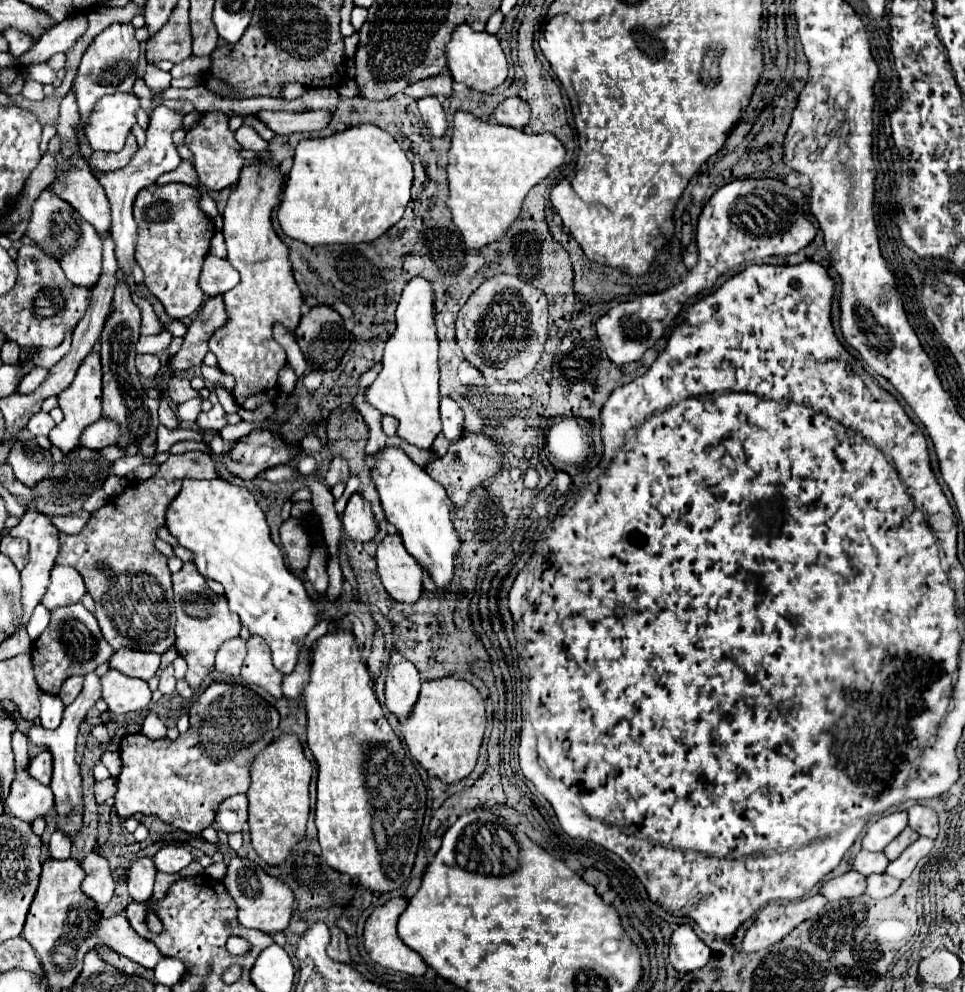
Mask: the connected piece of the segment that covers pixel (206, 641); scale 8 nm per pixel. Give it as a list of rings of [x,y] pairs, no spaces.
[[[192,562],[184,564],[180,572],[172,574],[174,582],[174,598],[176,598],[176,650],[178,654],[188,662],[188,672],[186,672],[186,682],[194,692],[202,688],[206,678],[214,670],[214,656],[218,648],[232,638],[238,638],[240,634],[240,620],[236,614],[228,610],[228,602],[224,596],[214,594],[206,582],[202,580],[202,574],[196,570]]]

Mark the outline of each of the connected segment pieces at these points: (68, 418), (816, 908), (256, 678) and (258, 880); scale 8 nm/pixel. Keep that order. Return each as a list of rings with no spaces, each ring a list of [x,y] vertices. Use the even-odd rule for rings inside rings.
[[[90,352],[88,358],[84,358],[84,362],[80,364],[80,370],[76,372],[74,382],[62,390],[58,394],[58,406],[64,412],[64,420],[54,426],[54,430],[50,432],[50,442],[60,448],[64,454],[80,448],[80,436],[82,432],[96,420],[102,418],[102,402],[100,402],[100,394],[102,394],[102,370],[100,370],[100,356],[96,352]]]
[[[816,894],[800,902],[764,906],[758,912],[756,920],[752,922],[752,926],[746,930],[746,936],[742,942],[744,950],[758,952],[780,942],[786,934],[790,934],[804,920],[818,914],[826,902],[828,900],[822,894]]]
[[[252,636],[246,646],[248,656],[242,666],[242,680],[264,688],[274,698],[282,698],[282,674],[274,668],[268,646],[256,636]]]
[[[232,858],[228,862],[228,874],[224,880],[224,886],[228,894],[232,894],[236,906],[238,906],[238,916],[240,924],[244,928],[254,928],[266,934],[276,934],[284,932],[290,924],[292,912],[294,912],[294,894],[284,882],[268,876],[258,864],[246,858]]]

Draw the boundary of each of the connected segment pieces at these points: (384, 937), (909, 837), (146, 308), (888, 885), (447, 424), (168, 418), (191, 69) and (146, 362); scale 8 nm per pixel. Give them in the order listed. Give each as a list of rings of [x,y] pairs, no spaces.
[[[396,896],[396,898],[392,898],[392,900],[388,900],[386,904],[374,908],[374,912],[368,916],[366,926],[364,926],[364,946],[366,946],[366,952],[370,954],[370,958],[372,958],[376,964],[380,964],[380,966],[384,966],[384,968],[388,968],[388,970],[398,970],[398,972],[406,972],[406,974],[412,974],[412,976],[422,976],[428,966],[424,964],[424,960],[422,960],[412,948],[408,948],[408,946],[400,940],[400,936],[398,936],[398,932],[396,932],[398,916],[406,910],[406,904],[408,904],[406,898]]]
[[[906,828],[900,836],[896,836],[896,838],[886,846],[884,854],[888,856],[888,860],[896,860],[912,842],[918,840],[918,836],[920,836],[920,834],[916,834],[912,828]]]
[[[132,293],[132,298],[134,302],[138,304],[140,312],[142,312],[140,332],[142,332],[142,334],[158,334],[158,332],[162,330],[162,326],[160,326],[160,322],[158,322],[158,316],[156,316],[154,310],[152,310],[152,304],[150,304],[148,300],[144,300],[144,298],[140,298],[136,293]]]
[[[872,874],[872,876],[868,876],[866,894],[870,894],[872,898],[888,898],[888,896],[892,896],[892,892],[898,886],[900,886],[898,878],[892,878],[888,874]]]
[[[444,396],[440,400],[440,416],[442,416],[442,434],[448,440],[460,438],[460,434],[464,432],[464,410],[450,396]]]
[[[164,392],[164,402],[160,402],[160,408],[158,408],[158,414],[160,414],[160,424],[164,424],[164,426],[168,426],[170,430],[174,430],[174,428],[178,428],[178,416],[176,416],[176,412],[172,410],[172,400],[170,400],[170,396]]]
[[[190,56],[184,62],[174,64],[174,68],[170,70],[170,74],[172,74],[172,78],[182,78],[182,76],[188,76],[188,74],[202,74],[204,70],[208,70],[208,62],[210,62],[208,56],[206,58]]]
[[[138,354],[136,356],[136,368],[142,376],[146,378],[152,378],[158,374],[160,370],[160,360],[154,356],[154,354]]]

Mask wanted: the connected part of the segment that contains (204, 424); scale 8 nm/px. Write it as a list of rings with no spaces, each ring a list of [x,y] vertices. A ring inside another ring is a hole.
[[[214,404],[208,412],[202,412],[200,416],[198,416],[198,428],[214,428],[214,430],[222,430],[226,424],[228,424],[228,420],[226,420],[226,412],[224,412],[224,408],[220,406],[220,404]]]

